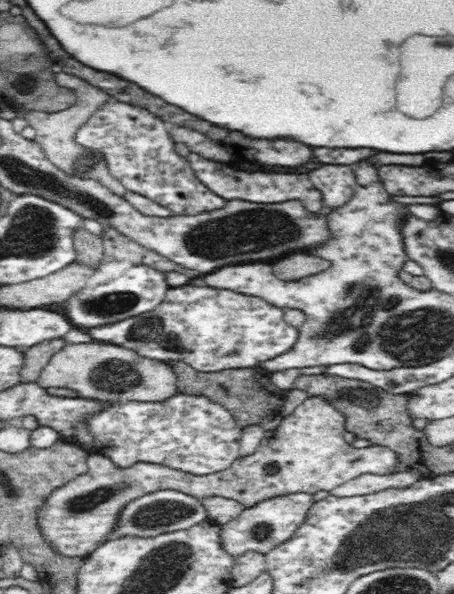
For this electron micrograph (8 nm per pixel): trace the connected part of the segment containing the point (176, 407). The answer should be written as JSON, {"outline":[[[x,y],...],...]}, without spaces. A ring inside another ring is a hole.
{"outline":[[[176,393],[162,403],[114,403],[88,417],[86,425],[94,437],[90,453],[106,455],[114,463],[114,467],[128,469],[136,463],[156,463],[190,475],[214,475],[218,471],[226,471],[236,459],[240,459],[240,439],[244,433],[244,429],[236,423],[234,415],[224,405],[214,403],[210,397],[190,393]]]}

